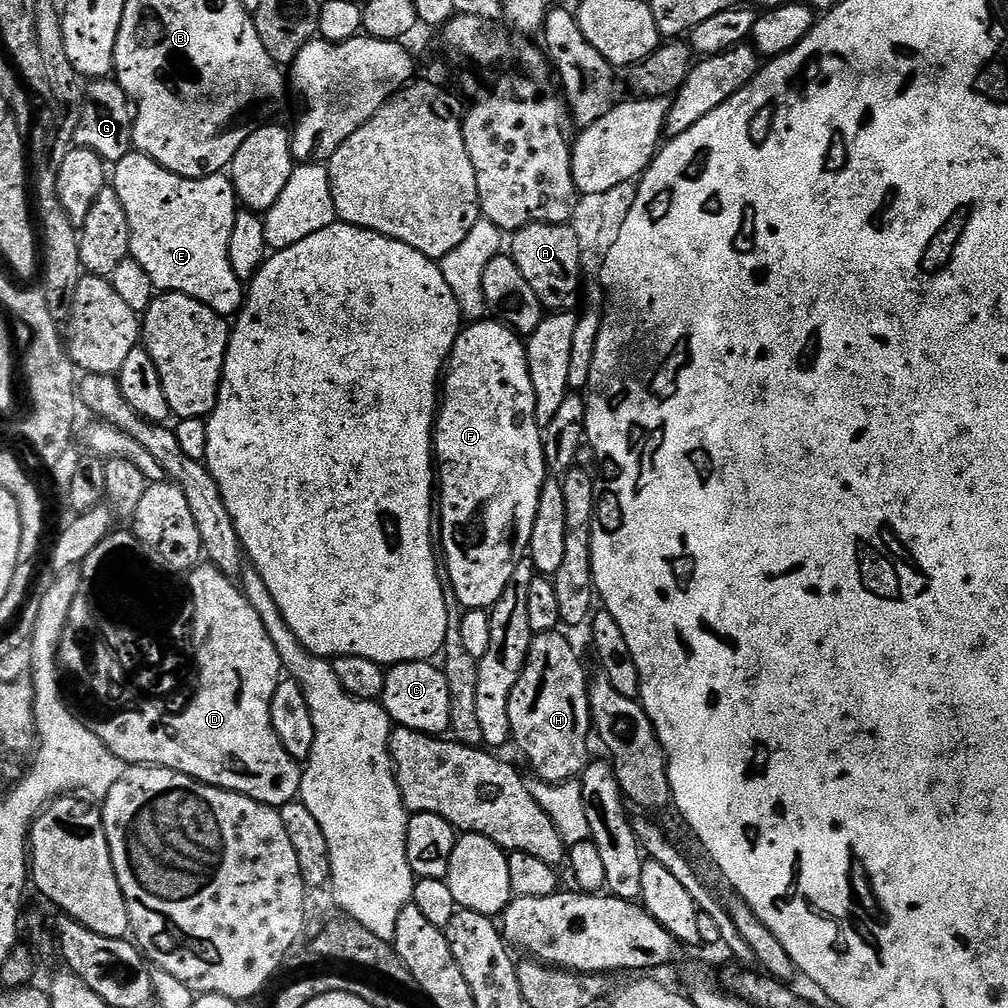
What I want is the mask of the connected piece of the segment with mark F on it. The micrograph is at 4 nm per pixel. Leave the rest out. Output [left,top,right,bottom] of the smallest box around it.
[434,318,550,610]

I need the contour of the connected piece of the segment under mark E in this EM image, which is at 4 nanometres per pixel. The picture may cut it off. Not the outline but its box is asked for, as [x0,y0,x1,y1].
[110,150,246,317]

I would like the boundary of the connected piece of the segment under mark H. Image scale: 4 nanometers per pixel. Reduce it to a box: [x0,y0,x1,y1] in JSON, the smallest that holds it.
[510,630,594,784]

